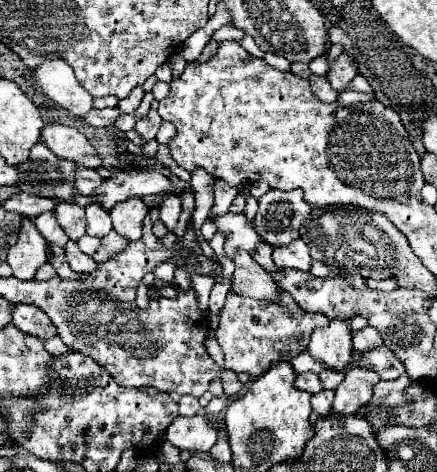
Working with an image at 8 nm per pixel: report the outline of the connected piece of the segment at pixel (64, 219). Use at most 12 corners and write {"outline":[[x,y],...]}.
{"outline":[[59,202],[55,218],[71,240],[85,234],[85,210]]}

